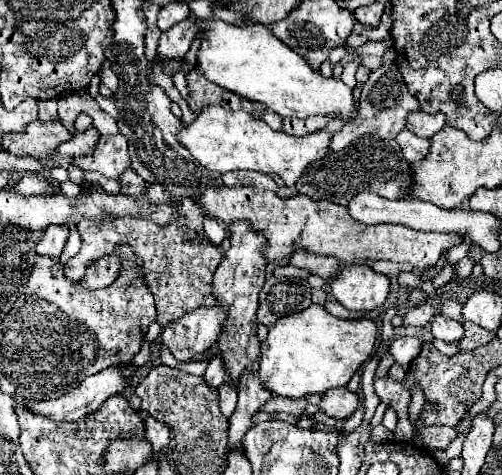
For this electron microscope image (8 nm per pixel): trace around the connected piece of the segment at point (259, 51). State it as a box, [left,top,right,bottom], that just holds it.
[198,19,358,123]

